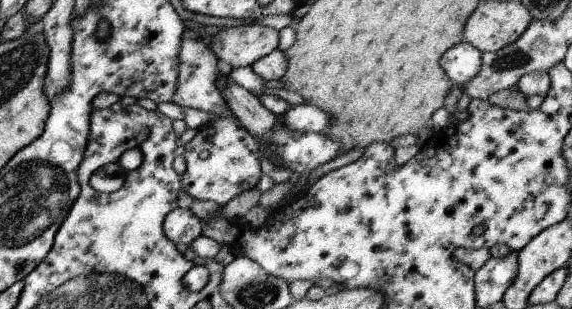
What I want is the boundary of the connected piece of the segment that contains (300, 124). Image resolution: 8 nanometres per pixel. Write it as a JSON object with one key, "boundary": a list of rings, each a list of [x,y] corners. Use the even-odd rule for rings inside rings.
{"boundary":[[[300,104],[291,107],[287,113],[281,116],[281,123],[289,131],[301,131],[323,133],[331,125],[331,117],[313,105]]]}

